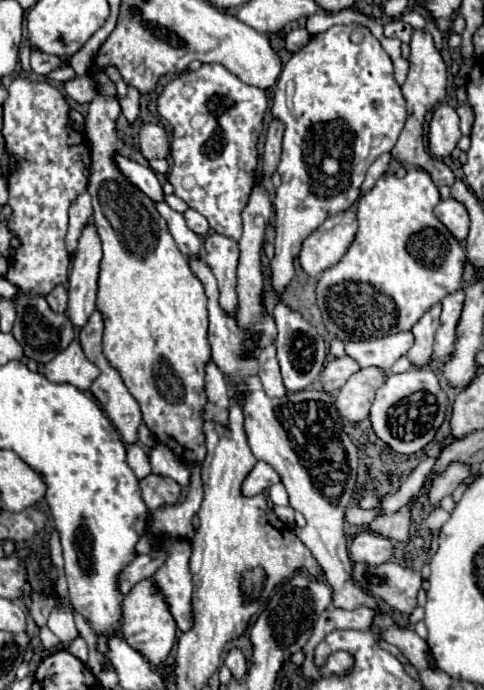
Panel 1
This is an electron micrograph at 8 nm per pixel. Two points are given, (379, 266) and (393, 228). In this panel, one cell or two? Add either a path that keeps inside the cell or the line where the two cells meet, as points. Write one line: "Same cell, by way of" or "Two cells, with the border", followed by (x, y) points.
Same cell, by way of (385, 247)

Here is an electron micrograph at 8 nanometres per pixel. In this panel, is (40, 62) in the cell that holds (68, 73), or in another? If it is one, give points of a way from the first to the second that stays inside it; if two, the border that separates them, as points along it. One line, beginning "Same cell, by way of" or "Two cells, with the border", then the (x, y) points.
Two cells, with the border (43, 78), (45, 75), (47, 75), (47, 73), (60, 69), (63, 65)

